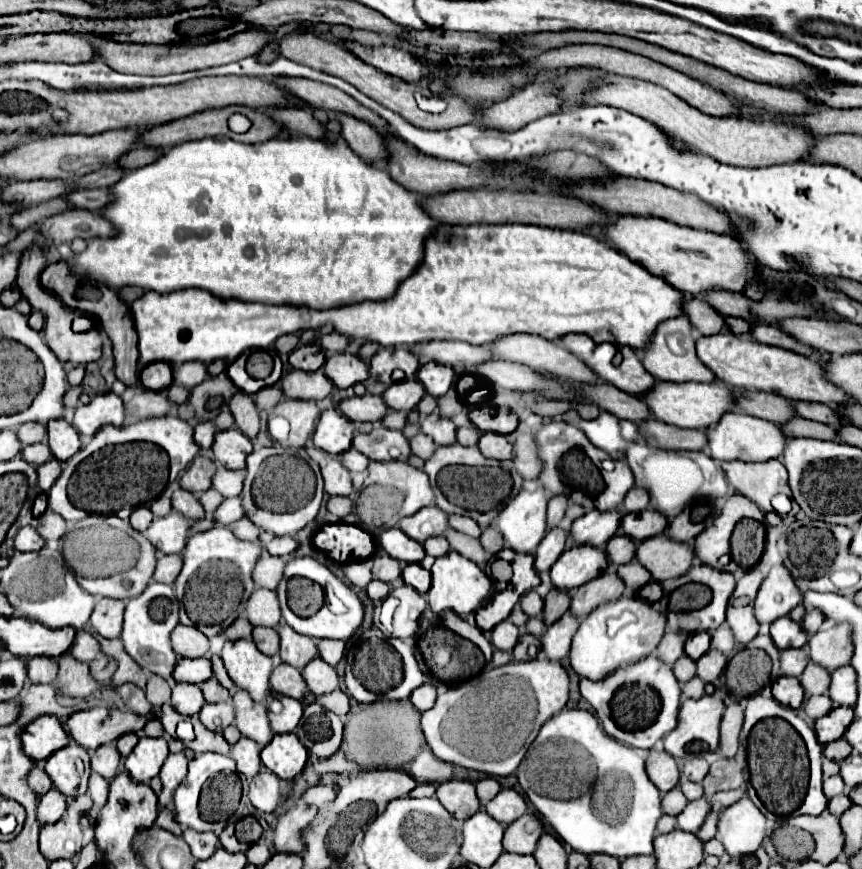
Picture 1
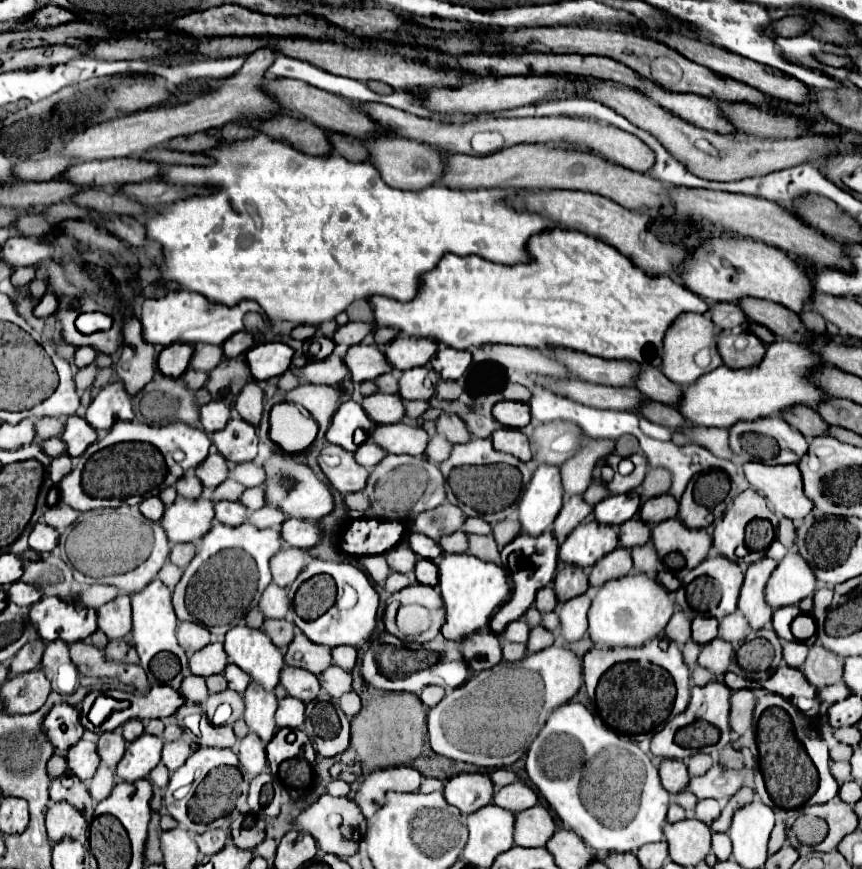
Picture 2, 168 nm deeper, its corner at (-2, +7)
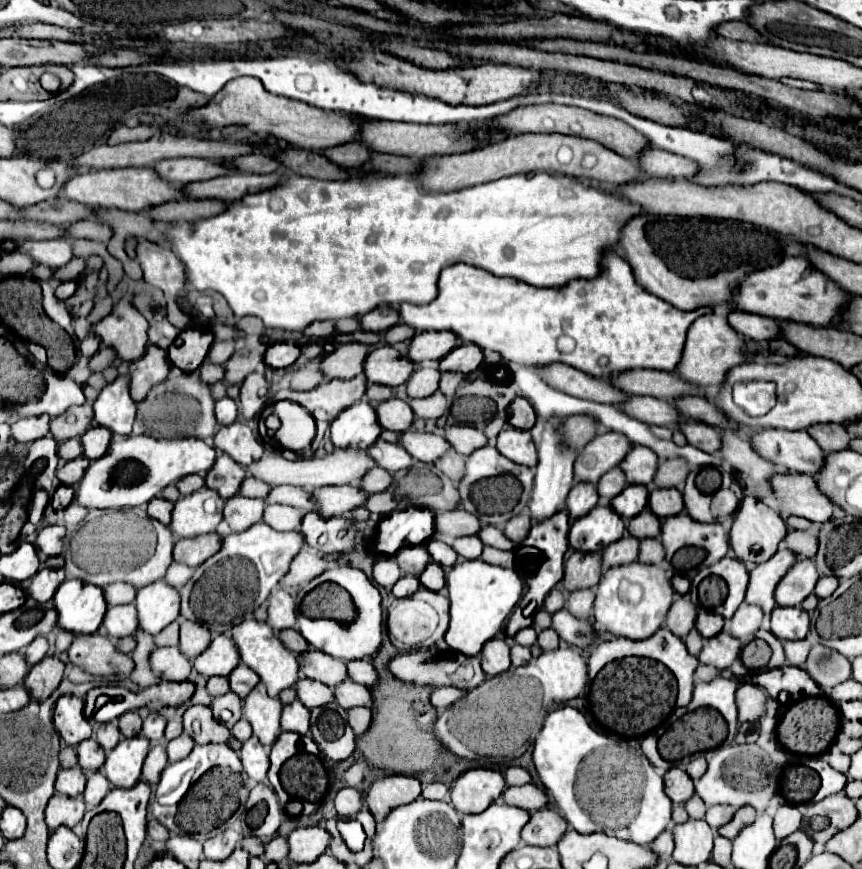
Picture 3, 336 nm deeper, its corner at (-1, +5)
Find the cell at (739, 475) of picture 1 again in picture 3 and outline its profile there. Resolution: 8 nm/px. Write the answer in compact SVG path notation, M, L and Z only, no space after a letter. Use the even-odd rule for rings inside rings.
M774 475L772 489L780 501L780 509L790 515L804 517L814 523L826 523L834 519L834 503L818 491L818 483L812 475Z

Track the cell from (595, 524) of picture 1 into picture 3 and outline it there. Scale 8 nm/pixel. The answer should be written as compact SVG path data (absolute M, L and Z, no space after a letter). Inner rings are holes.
M628 485L620 495L612 499L612 509L624 519L632 519L648 505L648 489L642 485Z

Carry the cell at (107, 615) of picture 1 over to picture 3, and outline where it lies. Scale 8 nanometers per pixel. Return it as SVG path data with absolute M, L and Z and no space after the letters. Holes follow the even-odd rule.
M116 605L106 611L104 617L104 627L108 629L108 635L114 639L134 635L138 629L138 615L136 607L130 605Z

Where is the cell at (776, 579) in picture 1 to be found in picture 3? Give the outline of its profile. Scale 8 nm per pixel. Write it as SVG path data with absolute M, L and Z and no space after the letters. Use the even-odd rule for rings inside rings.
M798 559L796 565L786 573L786 577L776 587L776 603L784 607L800 605L812 591L818 581L818 571L814 561Z

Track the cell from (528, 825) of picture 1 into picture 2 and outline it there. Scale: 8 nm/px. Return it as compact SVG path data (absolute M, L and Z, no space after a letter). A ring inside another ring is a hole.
M543 805L521 811L515 819L515 845L519 847L545 847L555 833L555 821Z

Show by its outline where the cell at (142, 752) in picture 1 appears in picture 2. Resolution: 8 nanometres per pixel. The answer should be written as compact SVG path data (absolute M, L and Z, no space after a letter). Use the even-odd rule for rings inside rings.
M143 733L139 739L127 745L127 751L117 765L117 775L123 781L147 779L151 769L161 763L161 749L163 741L159 737Z

